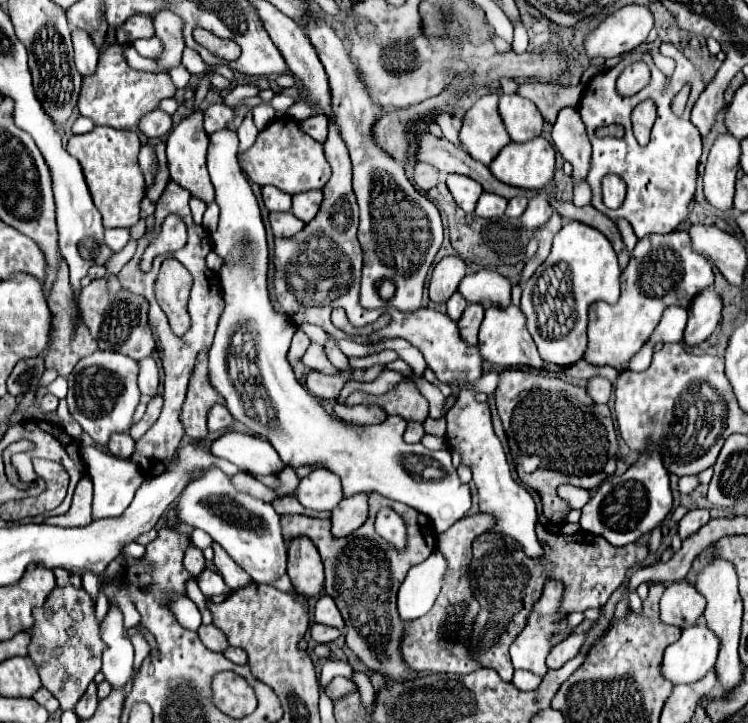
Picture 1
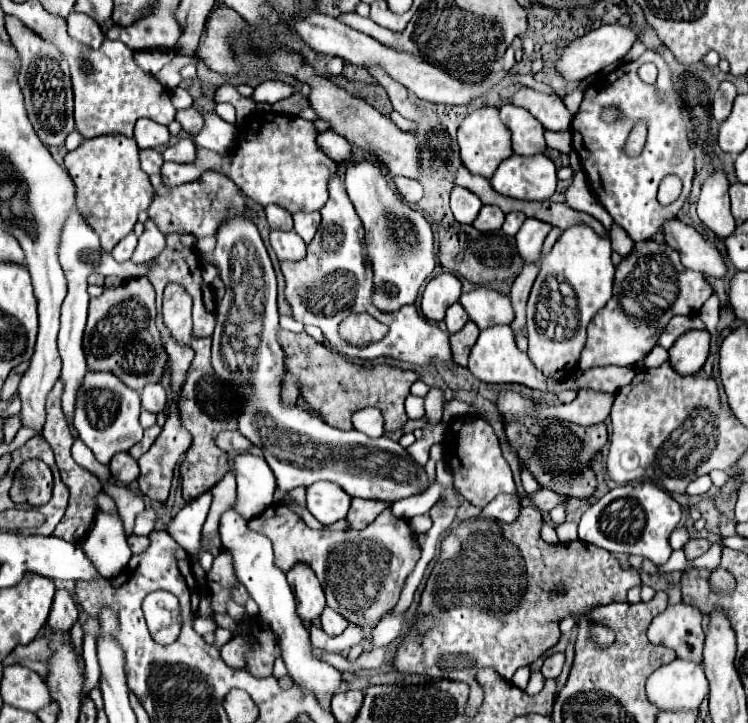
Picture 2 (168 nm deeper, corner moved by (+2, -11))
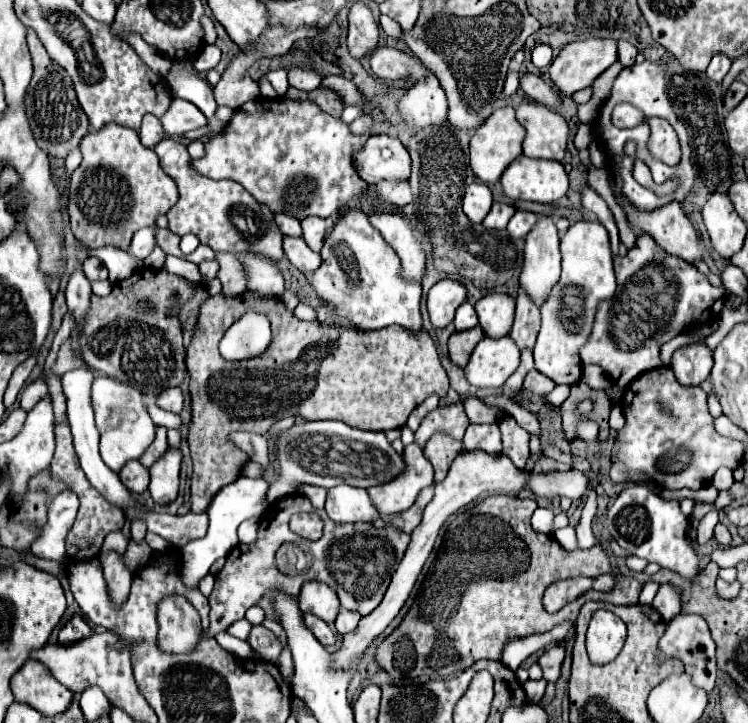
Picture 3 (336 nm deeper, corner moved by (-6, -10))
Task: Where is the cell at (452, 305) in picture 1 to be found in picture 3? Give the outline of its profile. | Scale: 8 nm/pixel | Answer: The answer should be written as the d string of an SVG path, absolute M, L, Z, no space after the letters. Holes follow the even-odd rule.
M464 302L458 310L456 310L456 316L454 316L454 326L458 332L462 330L470 330L472 326L478 324L478 316L476 316L476 310L472 304Z

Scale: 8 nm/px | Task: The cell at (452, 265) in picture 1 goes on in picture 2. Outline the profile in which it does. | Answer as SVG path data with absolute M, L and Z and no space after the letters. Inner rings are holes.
M442 273L434 277L422 293L422 313L428 321L442 321L446 309L460 299L462 285L456 275Z

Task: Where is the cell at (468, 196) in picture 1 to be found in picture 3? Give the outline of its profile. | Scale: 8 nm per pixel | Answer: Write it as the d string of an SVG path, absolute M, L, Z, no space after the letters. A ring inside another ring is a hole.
M470 184L462 198L464 214L472 222L482 222L492 206L492 192L486 184Z

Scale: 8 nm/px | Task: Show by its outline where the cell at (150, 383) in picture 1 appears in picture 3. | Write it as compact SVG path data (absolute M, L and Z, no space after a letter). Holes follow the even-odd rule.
M168 388L168 390L160 392L158 398L156 398L156 406L160 406L162 410L180 414L180 410L184 406L184 396L182 396L180 388Z

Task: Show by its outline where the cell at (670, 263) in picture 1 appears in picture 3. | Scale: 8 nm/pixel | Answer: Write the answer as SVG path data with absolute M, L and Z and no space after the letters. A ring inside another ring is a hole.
M650 234L638 236L636 246L628 250L624 258L620 256L614 258L614 272L616 272L616 282L618 282L616 294L614 298L598 306L592 334L588 342L584 344L584 350L580 350L580 358L582 358L582 364L602 366L618 386L626 388L642 372L662 366L660 346L664 342L682 334L690 324L714 318L716 316L714 306L722 306L726 292L724 288L714 288L708 282L708 278L696 270L696 266L684 262L682 258L670 256L666 250L660 250L660 246L656 246L656 240Z

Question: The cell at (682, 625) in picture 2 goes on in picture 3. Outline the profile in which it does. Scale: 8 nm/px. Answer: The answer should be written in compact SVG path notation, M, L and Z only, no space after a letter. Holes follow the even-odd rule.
M678 614L666 624L666 632L658 642L662 656L666 658L678 658L684 662L686 672L692 676L694 684L710 692L716 682L716 644L710 636L708 624L698 614Z

